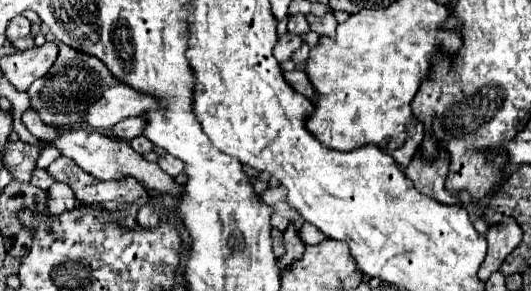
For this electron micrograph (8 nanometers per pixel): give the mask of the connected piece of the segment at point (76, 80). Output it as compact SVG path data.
M59 43L59 57L53 63L53 67L49 69L49 73L43 75L41 79L37 79L27 89L29 107L37 109L41 121L47 125L75 127L77 123L83 123L85 111L89 109L89 105L93 105L93 101L97 101L101 97L101 91L107 87L115 87L119 83L121 81L115 79L115 75L111 75L111 71L107 69L107 65L103 61Z

